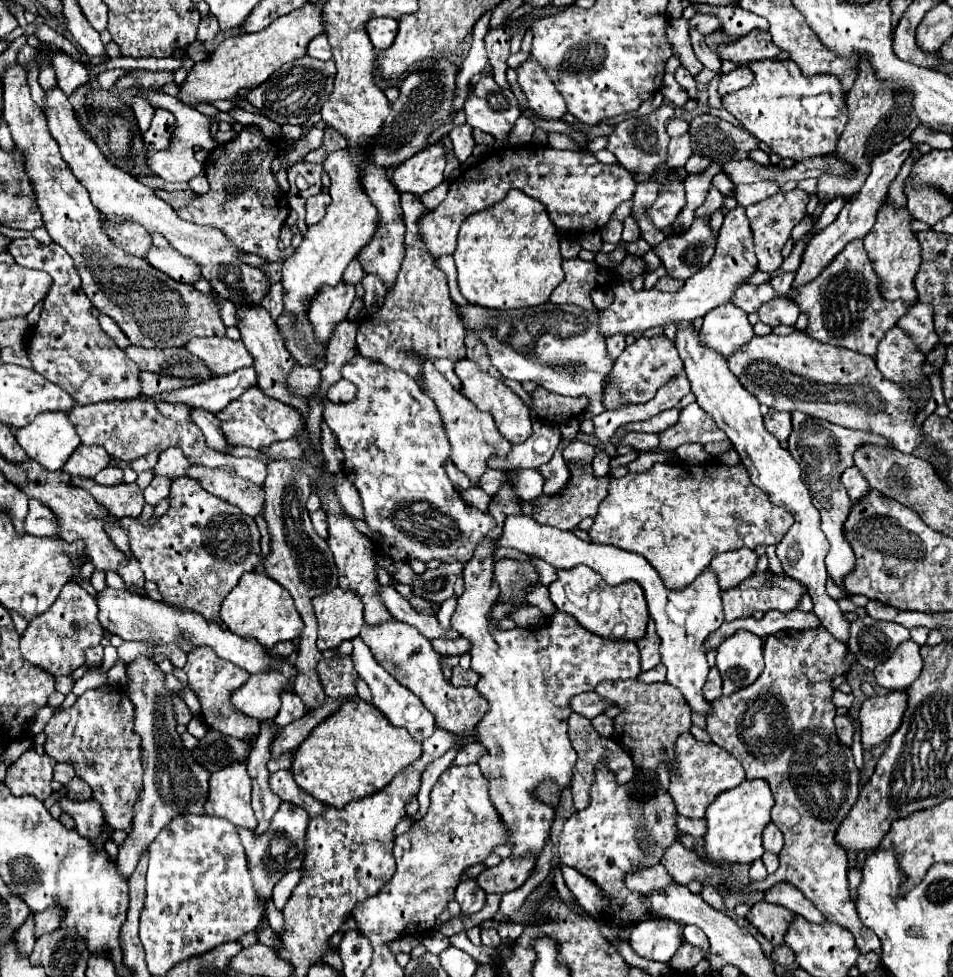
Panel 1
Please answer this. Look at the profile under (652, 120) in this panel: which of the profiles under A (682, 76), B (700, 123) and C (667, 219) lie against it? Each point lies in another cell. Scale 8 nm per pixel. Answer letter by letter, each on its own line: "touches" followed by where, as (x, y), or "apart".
A: apart
B: apart
C: touches (666, 178)

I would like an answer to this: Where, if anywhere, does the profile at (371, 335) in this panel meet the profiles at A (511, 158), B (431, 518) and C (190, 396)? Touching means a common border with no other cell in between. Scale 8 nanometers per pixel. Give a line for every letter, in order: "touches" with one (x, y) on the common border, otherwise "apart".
A: touches (422, 238)
B: touches (389, 367)
C: apart

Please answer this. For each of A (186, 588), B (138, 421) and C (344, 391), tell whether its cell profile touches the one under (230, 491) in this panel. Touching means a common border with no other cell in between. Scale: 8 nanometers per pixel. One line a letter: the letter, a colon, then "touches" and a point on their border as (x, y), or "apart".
A: touches (218, 496)
B: touches (231, 472)
C: apart

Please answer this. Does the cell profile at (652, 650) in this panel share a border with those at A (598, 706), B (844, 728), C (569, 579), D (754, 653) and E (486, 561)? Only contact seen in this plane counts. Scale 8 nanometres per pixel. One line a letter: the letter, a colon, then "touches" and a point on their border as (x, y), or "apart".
A: apart
B: apart
C: touches (645, 631)
D: apart
E: touches (639, 655)

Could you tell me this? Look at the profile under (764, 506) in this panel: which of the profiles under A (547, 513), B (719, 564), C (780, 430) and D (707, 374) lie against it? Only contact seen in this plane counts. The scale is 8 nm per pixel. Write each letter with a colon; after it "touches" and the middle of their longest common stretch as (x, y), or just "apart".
A: touches (603, 497)
B: touches (729, 551)
C: apart
D: touches (769, 499)

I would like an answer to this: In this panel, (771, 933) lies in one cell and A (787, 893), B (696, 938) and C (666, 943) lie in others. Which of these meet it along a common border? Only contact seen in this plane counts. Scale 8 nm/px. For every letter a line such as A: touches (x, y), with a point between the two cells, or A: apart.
A: touches (780, 905)
B: apart
C: apart

